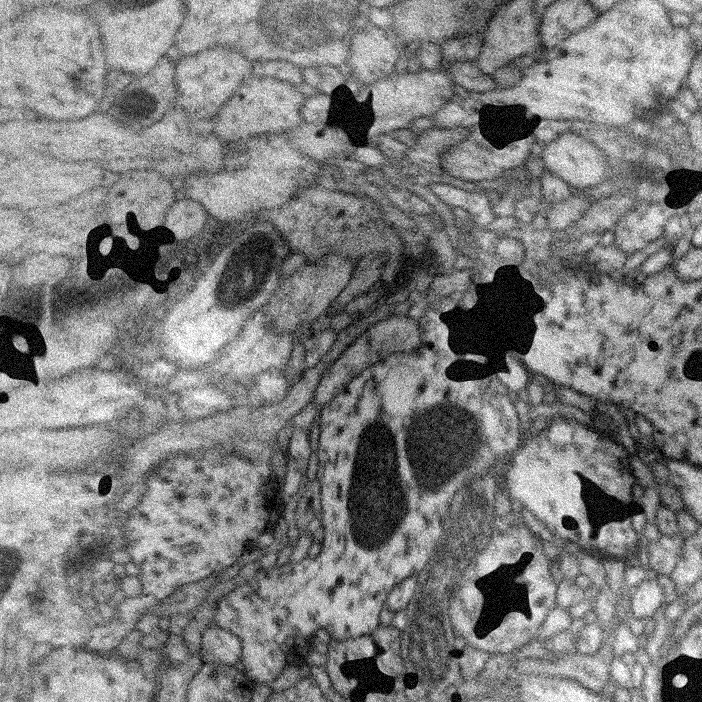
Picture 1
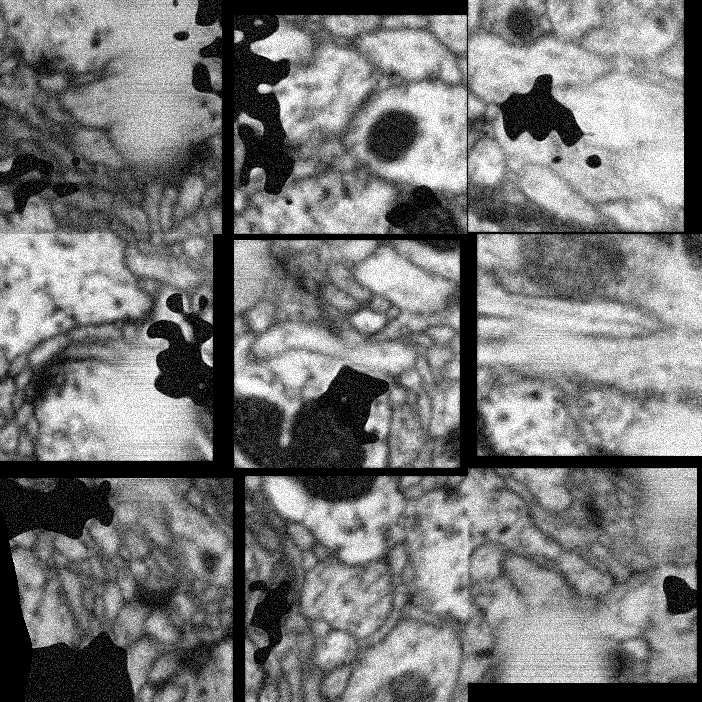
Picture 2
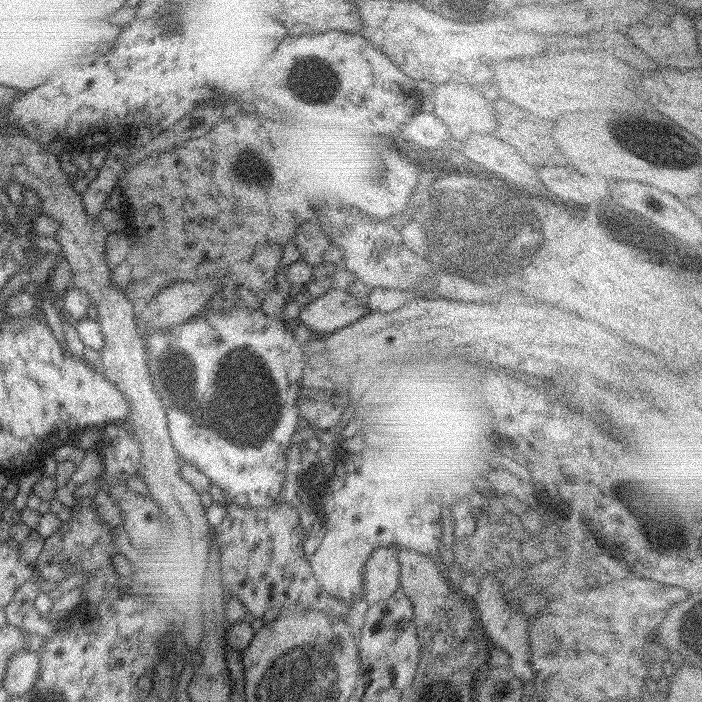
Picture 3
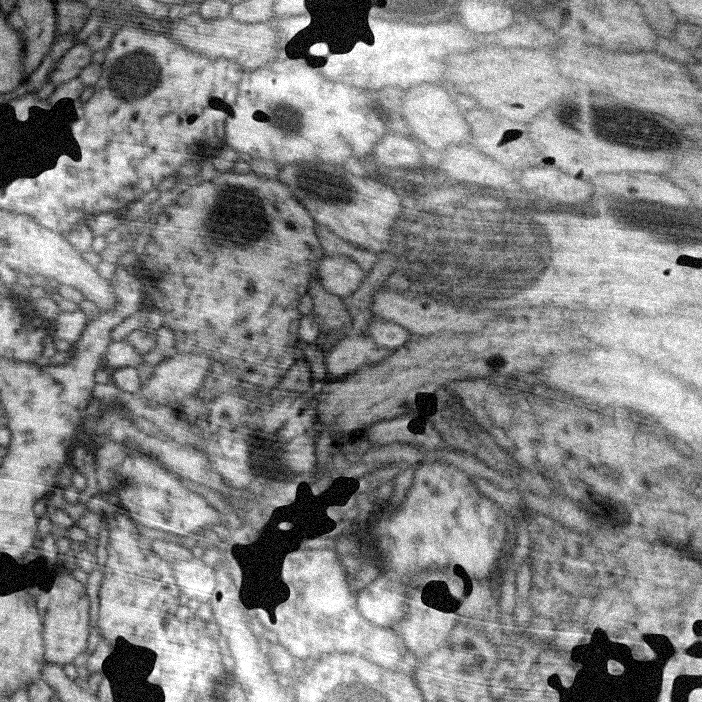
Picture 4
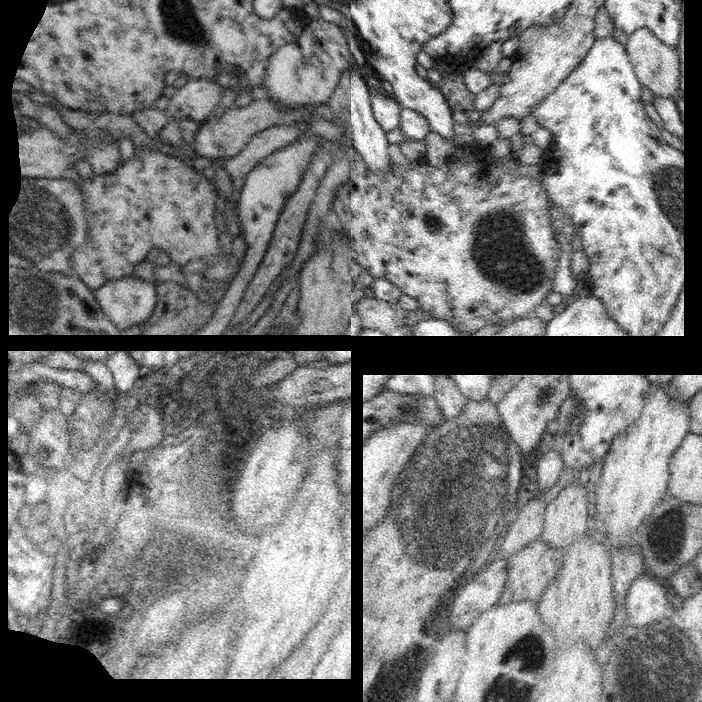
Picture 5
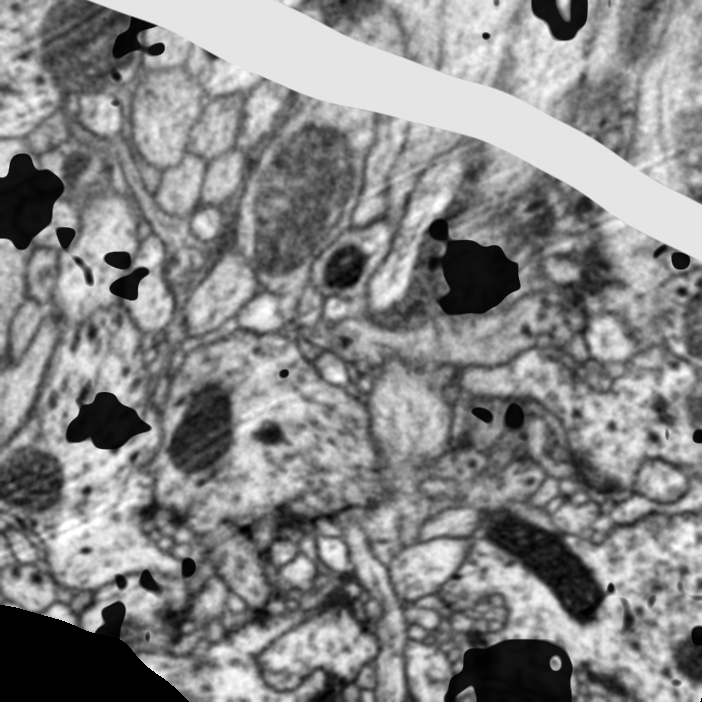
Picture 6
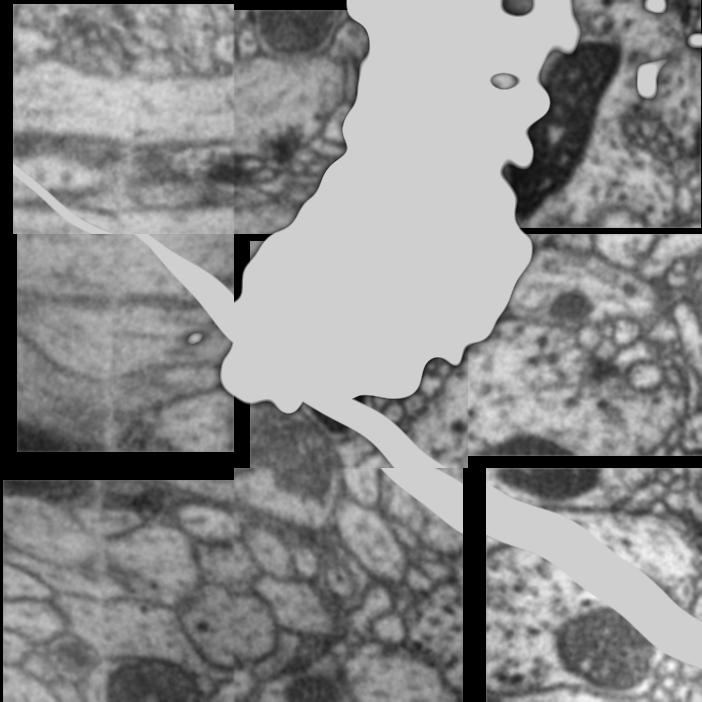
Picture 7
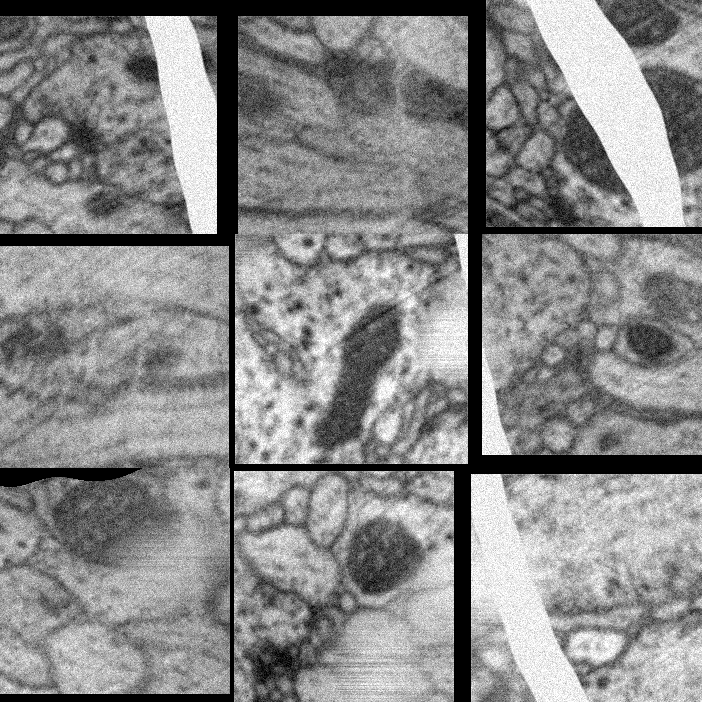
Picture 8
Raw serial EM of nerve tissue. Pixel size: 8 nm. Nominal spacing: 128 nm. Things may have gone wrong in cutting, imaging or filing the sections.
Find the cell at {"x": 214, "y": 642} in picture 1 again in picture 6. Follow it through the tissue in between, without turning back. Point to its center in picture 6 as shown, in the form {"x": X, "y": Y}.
{"x": 609, "y": 339}

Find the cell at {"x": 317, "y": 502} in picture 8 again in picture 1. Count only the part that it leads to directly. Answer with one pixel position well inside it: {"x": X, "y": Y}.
{"x": 203, "y": 82}

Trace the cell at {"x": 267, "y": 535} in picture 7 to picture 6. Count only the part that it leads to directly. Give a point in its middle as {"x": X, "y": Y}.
{"x": 222, "y": 178}

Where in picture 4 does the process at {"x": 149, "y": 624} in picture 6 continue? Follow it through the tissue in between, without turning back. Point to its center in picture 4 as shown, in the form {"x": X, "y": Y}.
{"x": 29, "y": 251}

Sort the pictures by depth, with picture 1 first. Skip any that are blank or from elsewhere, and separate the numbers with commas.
1, 2, 3, 4, 5, 6, 7, 8

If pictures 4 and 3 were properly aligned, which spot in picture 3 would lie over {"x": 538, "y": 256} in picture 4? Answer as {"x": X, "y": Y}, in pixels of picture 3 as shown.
{"x": 526, "y": 246}

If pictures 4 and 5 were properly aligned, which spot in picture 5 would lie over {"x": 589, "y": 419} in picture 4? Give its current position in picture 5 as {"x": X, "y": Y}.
{"x": 217, "y": 506}

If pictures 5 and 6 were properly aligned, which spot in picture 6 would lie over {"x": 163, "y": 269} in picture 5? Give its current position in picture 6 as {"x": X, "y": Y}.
{"x": 586, "y": 359}

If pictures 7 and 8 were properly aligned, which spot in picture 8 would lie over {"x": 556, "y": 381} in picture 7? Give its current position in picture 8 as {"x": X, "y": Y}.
{"x": 132, "y": 140}

